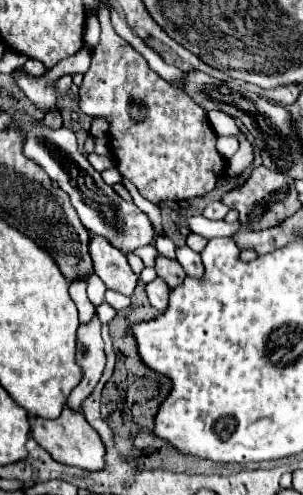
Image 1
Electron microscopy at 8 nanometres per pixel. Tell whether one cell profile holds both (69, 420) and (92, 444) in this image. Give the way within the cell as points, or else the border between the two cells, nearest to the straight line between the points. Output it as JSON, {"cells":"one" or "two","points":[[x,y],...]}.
{"cells":"one","points":[[77,433]]}

